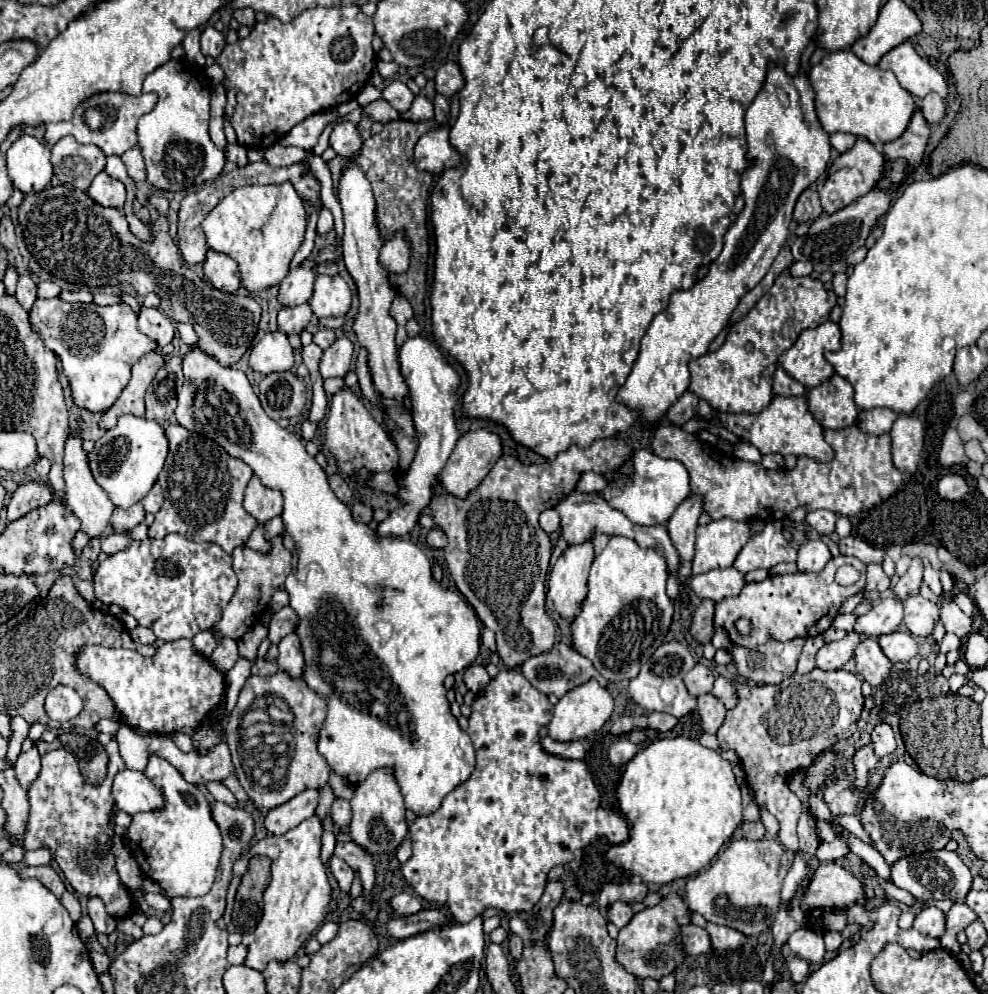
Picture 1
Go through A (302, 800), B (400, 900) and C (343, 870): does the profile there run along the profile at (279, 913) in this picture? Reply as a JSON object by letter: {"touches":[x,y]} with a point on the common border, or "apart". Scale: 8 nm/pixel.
{"A":{"touches":[291,828]},"B":"apart","C":{"touches":[328,871]}}

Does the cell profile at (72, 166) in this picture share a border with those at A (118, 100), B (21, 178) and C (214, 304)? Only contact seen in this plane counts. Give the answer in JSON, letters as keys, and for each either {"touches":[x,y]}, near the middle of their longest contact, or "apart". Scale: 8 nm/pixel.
{"A":{"touches":[81,143]},"B":{"touches":[50,161]},"C":{"touches":[74,188]}}

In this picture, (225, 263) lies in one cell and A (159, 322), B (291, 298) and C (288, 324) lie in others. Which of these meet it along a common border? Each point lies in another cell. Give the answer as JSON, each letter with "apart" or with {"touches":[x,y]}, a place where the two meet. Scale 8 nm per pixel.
{"A":"apart","B":"apart","C":"apart"}

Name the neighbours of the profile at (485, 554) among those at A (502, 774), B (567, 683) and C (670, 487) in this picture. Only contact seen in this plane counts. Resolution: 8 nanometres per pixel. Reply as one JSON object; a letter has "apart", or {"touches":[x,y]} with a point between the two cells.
{"A":{"touches":[510,668]},"B":{"touches":[537,655]},"C":{"touches":[610,470]}}

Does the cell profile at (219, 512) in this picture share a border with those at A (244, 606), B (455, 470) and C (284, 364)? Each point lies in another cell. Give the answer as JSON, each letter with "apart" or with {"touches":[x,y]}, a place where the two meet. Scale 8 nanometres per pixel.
{"A":{"touches":[237,547]},"B":"apart","C":"apart"}

